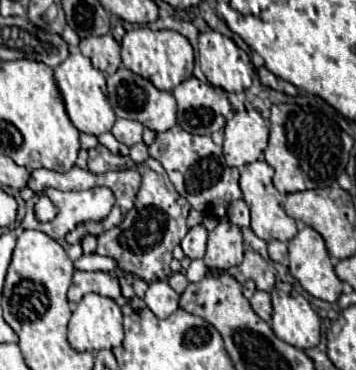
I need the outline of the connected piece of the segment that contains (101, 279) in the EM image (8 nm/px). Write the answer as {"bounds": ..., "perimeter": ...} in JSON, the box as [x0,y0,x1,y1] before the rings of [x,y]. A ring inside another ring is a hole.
{"bounds":[68,272,120,302],"perimeter":[[[74,272],[74,282],[68,290],[68,300],[70,302],[78,302],[84,294],[88,292],[96,292],[114,300],[120,300],[120,284],[118,278],[108,274],[108,272]]]}

